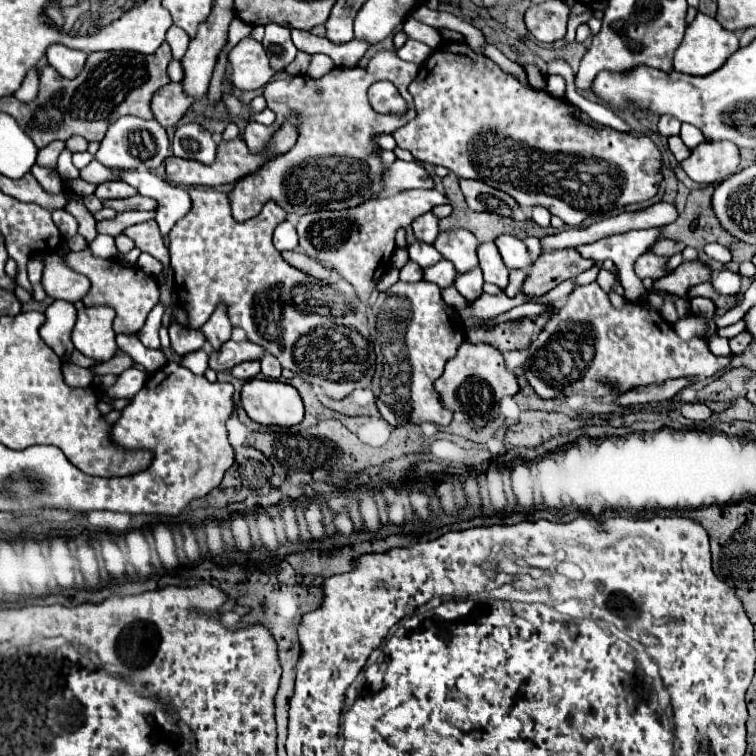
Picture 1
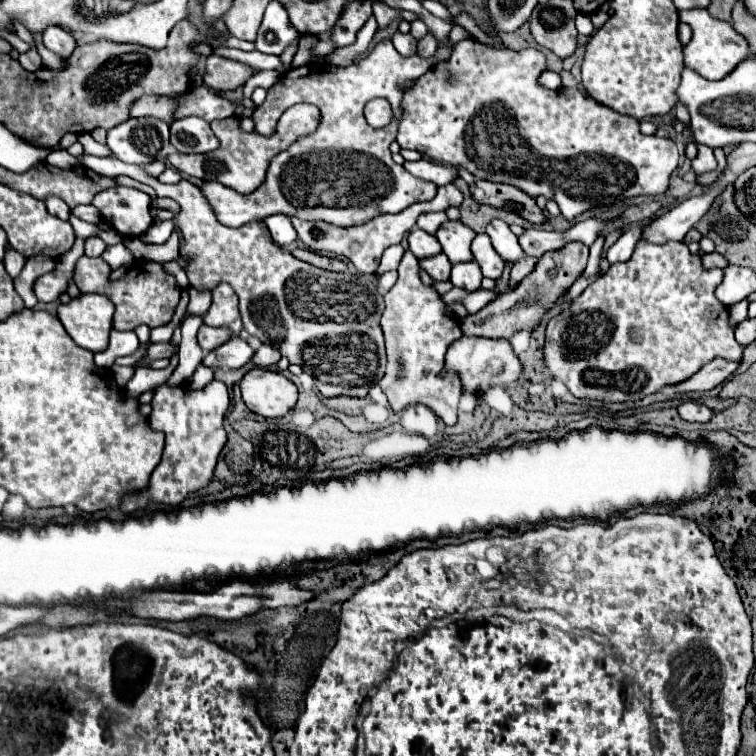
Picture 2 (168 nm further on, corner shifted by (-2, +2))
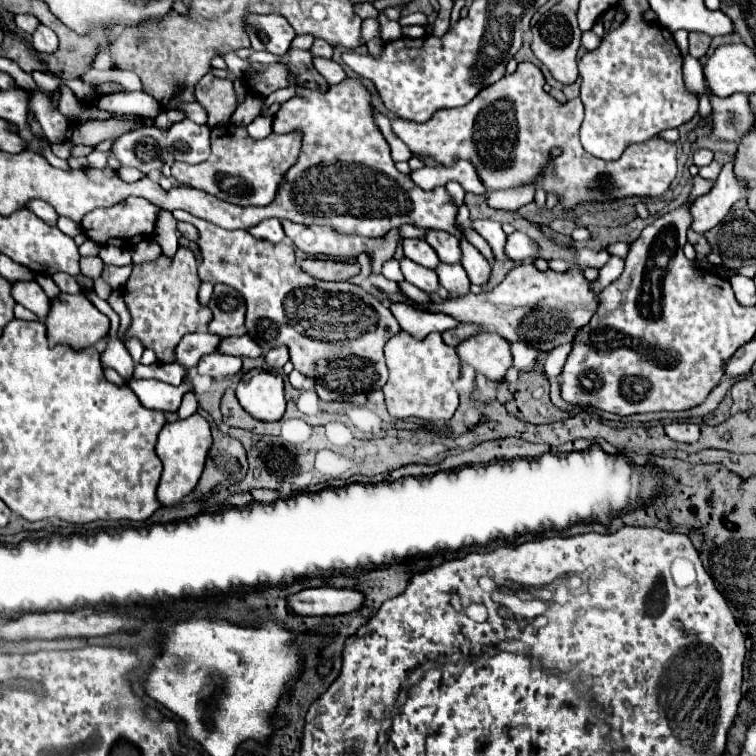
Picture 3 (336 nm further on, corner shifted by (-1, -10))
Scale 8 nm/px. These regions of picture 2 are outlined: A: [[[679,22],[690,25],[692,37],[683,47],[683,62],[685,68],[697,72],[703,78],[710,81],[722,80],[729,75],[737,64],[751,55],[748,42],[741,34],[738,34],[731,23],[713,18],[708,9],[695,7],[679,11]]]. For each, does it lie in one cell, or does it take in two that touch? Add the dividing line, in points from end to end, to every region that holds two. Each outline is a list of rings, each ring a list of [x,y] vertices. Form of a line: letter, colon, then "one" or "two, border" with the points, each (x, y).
A: one

